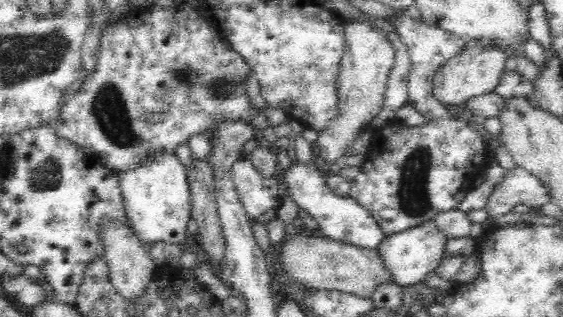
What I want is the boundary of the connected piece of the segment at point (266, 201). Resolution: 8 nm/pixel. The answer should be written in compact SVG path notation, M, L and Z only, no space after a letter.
M247 157L234 162L230 169L230 181L234 182L238 201L249 220L265 219L280 206L282 194L278 192L278 178L267 178L256 171Z

